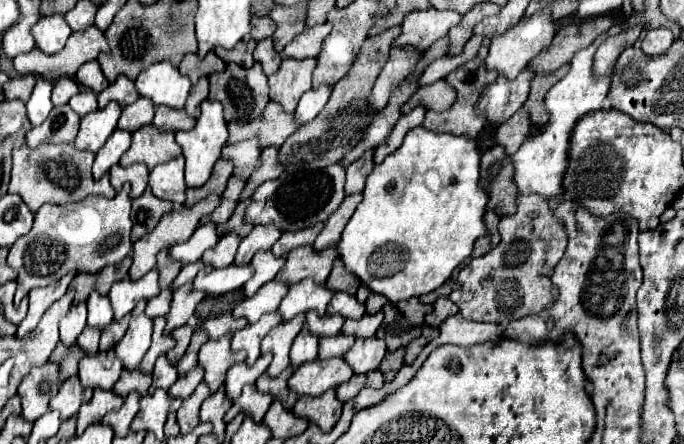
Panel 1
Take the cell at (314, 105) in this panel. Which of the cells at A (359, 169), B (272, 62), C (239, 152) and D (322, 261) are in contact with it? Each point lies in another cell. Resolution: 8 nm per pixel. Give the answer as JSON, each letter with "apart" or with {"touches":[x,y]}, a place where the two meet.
{"A":"apart","B":"apart","C":"apart","D":"apart"}

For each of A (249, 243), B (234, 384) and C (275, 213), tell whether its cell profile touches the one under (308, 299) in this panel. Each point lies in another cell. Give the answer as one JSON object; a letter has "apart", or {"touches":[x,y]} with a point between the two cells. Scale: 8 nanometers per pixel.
{"A":"apart","B":"apart","C":"apart"}

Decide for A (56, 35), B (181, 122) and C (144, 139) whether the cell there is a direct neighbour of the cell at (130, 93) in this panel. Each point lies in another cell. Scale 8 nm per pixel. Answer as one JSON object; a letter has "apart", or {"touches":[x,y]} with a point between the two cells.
{"A":"apart","B":"apart","C":"apart"}

